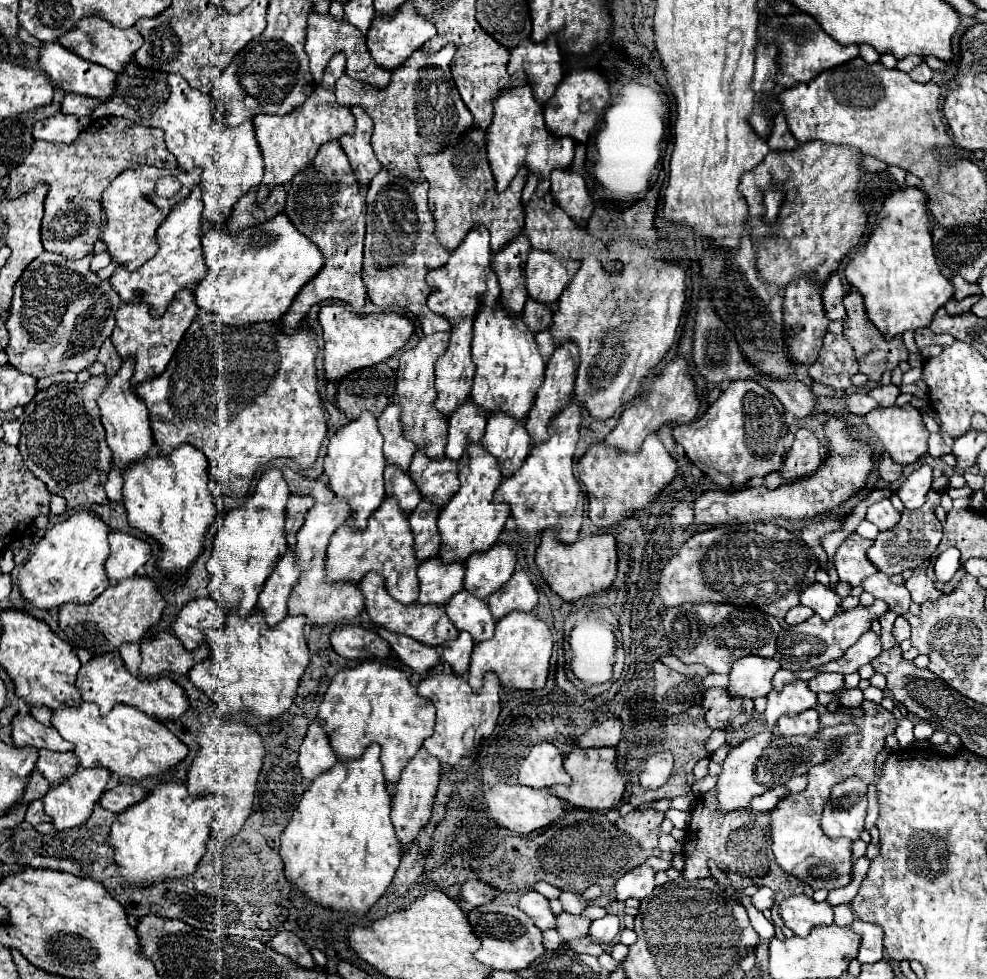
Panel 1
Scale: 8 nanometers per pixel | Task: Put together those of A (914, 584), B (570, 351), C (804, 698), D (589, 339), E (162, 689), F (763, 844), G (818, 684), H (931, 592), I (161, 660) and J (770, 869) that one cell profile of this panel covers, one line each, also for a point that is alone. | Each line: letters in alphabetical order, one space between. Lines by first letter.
A H
B
C
D
E
F J
G
I

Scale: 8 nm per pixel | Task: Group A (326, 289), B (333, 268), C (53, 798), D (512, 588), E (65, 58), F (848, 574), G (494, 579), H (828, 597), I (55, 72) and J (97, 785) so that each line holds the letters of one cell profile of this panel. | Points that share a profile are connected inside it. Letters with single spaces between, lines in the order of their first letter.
A B
C J
D
E I
F
G
H

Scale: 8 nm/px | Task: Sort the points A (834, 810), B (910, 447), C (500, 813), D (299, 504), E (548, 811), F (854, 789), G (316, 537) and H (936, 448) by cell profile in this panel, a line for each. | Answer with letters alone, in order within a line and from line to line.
A F
B
C E
D
G
H

